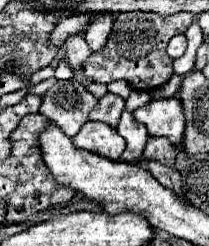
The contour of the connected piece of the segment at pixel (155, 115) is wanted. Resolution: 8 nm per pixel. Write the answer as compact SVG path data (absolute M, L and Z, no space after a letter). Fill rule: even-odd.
M161 99L149 101L139 107L133 117L143 123L149 131L149 137L165 137L171 145L181 145L185 135L185 111L179 99Z

